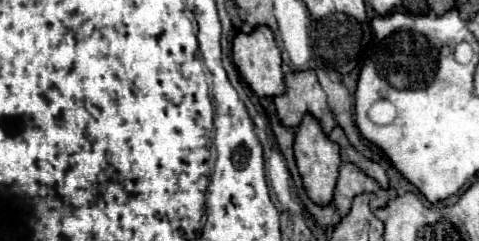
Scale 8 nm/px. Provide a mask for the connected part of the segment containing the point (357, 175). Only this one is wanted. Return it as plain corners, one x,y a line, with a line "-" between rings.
342,164
338,184
336,184
336,194
334,194
334,204
342,218
350,212
352,200
358,194
374,194
372,210
386,206
390,198
386,190
382,190
372,178
366,178
366,174
362,174
354,164

